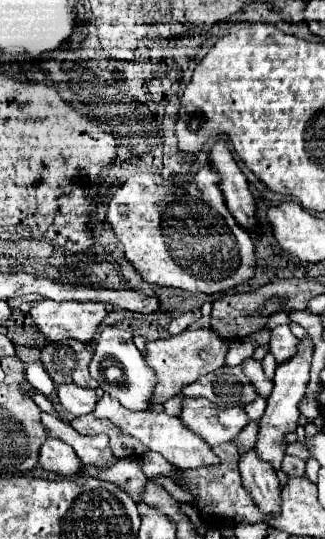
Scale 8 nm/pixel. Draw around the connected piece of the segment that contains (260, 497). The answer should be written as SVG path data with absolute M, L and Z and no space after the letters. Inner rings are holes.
M248 449L244 453L240 453L240 475L244 485L248 487L254 503L258 503L258 507L262 507L264 513L274 513L278 511L278 475L274 471L274 467L270 467L270 463L262 461L258 457L256 449Z

